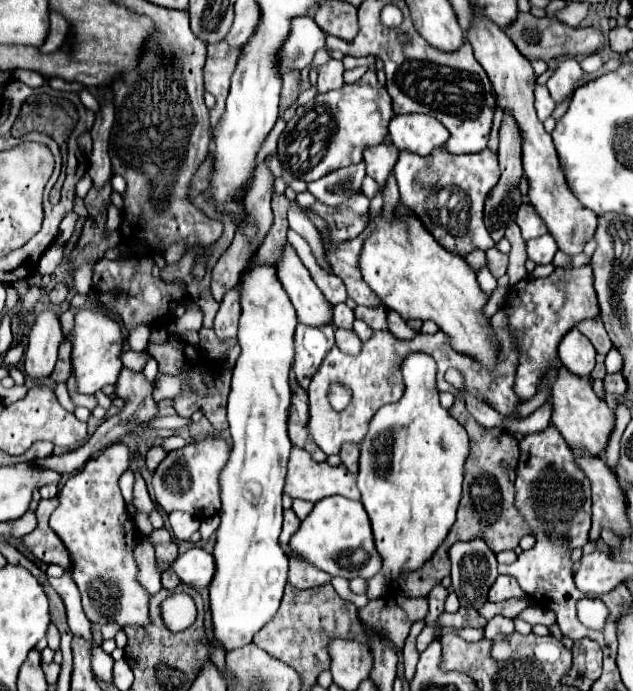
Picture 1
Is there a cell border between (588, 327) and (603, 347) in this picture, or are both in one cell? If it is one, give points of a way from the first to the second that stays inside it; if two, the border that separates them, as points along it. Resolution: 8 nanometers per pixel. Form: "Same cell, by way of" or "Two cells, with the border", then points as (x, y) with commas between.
Same cell, by way of (594, 338)

